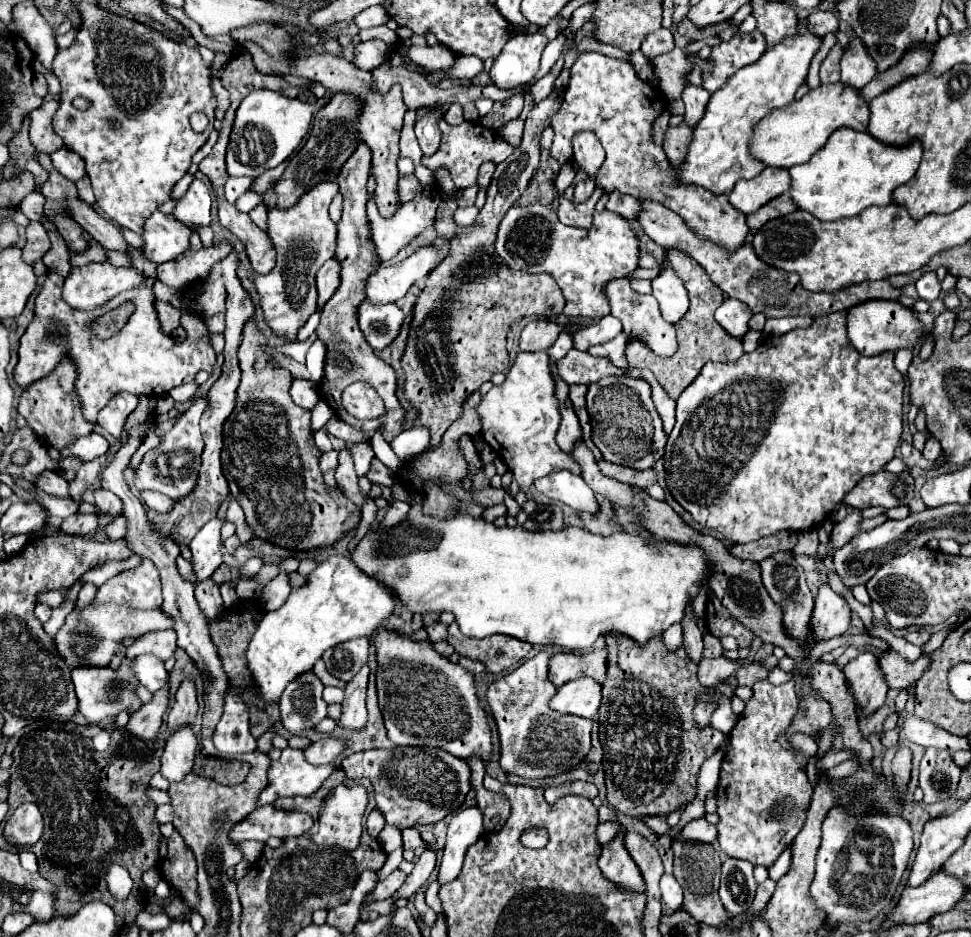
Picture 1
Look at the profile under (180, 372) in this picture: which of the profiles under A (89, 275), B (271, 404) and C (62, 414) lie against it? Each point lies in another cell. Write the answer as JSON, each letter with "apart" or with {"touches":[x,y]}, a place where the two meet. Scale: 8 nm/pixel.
{"A":{"touches":[102,305]},"B":"apart","C":{"touches":[74,385]}}

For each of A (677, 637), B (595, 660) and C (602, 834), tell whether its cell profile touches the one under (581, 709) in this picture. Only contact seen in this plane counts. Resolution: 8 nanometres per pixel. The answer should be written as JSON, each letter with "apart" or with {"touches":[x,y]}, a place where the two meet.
{"A":"apart","B":{"touches":[580,677]},"C":"apart"}

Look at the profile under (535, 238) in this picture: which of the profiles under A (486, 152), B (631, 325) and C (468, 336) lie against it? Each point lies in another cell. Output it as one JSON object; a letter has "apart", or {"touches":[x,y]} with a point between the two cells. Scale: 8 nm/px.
{"A":"apart","B":{"touches":[605,296]},"C":{"touches":[524,271]}}

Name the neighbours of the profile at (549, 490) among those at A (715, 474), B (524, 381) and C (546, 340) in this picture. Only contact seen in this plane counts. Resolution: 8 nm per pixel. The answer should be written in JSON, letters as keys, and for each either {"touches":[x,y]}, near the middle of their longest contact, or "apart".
{"A":"apart","B":{"touches":[555,470]},"C":"apart"}

